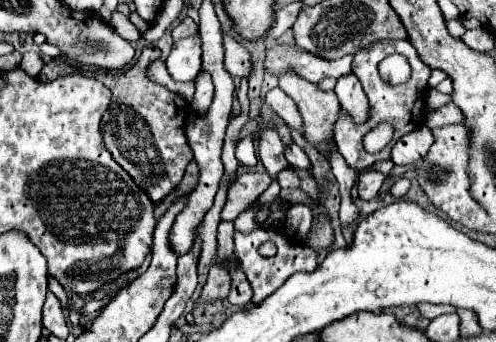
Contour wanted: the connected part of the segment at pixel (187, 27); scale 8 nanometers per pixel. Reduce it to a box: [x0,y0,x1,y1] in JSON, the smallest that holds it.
[173,17,199,41]

